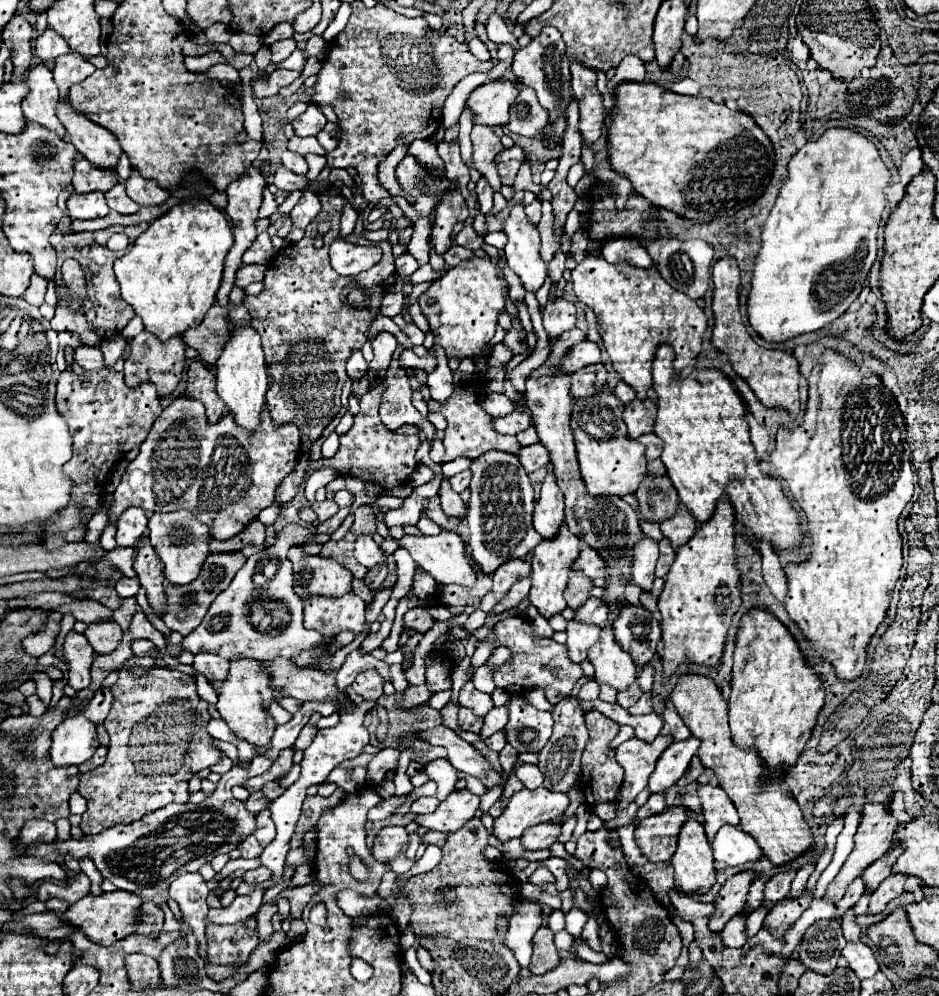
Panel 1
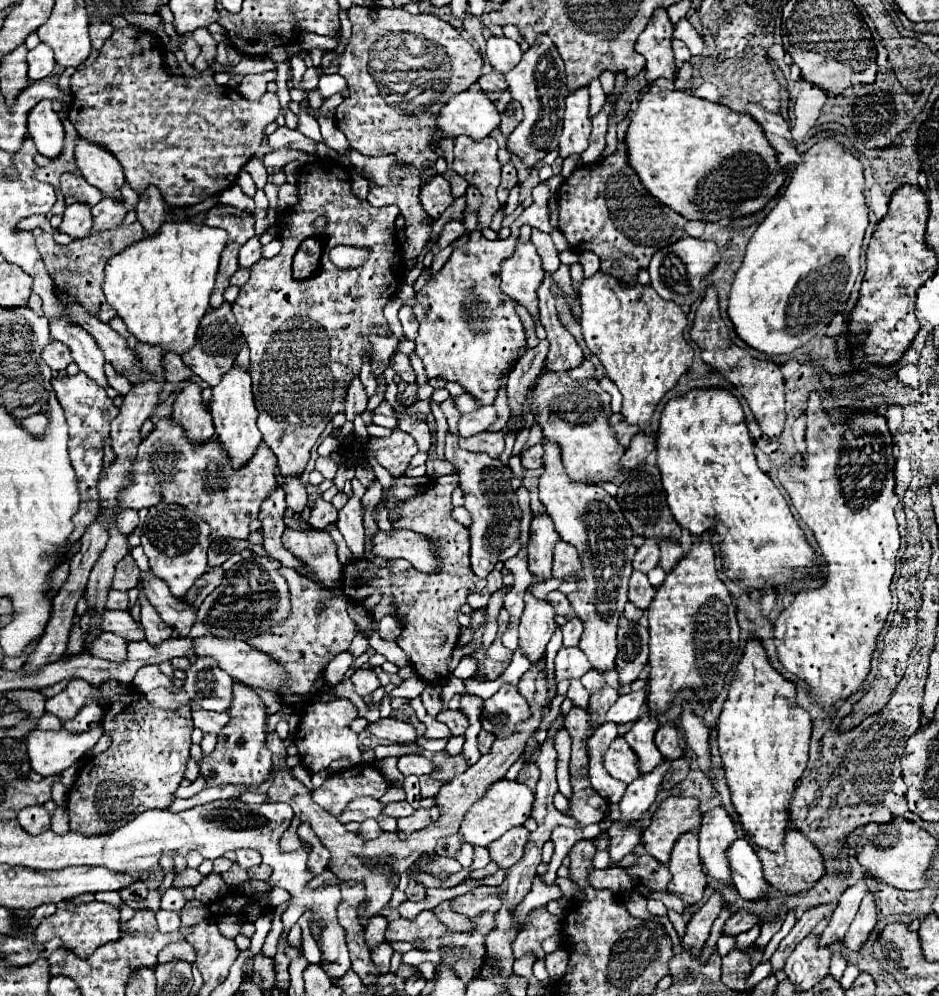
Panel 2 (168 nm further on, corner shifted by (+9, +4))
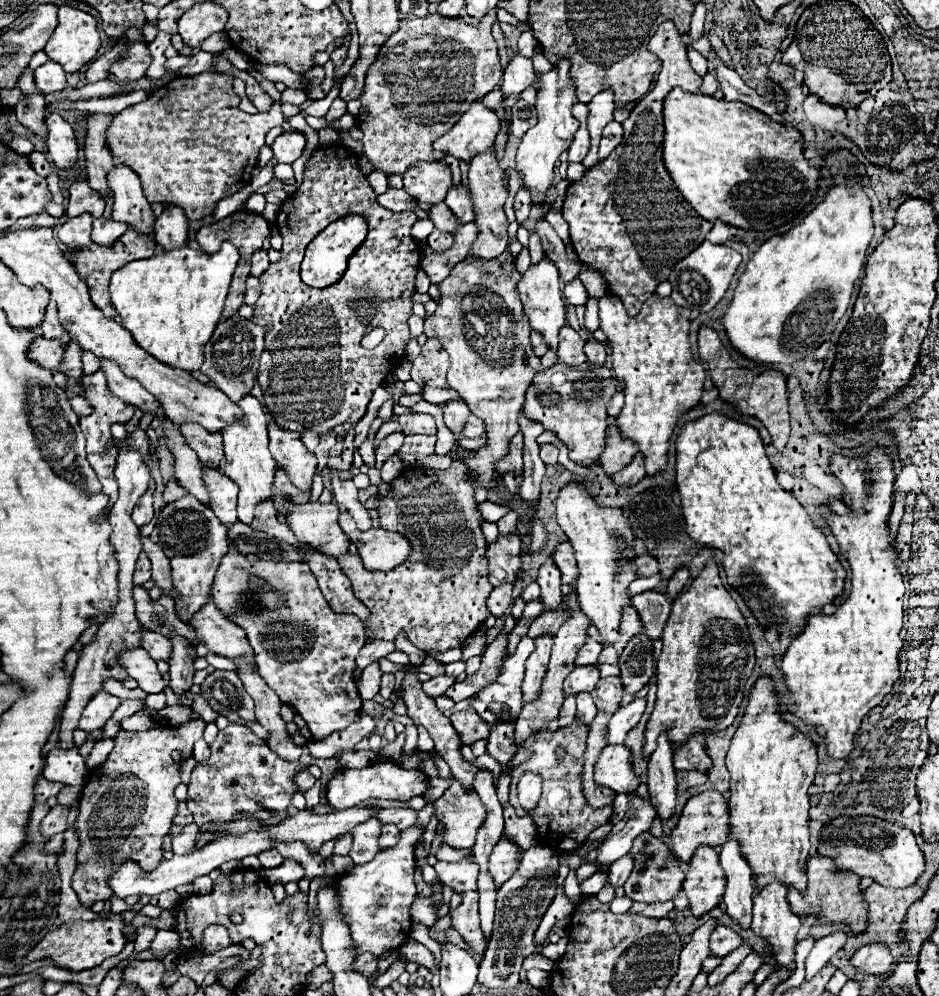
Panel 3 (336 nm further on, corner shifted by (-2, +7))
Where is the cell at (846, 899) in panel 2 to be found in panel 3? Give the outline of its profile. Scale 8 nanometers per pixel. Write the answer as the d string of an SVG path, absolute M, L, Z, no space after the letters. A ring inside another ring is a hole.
M836 930L820 940L816 940L812 952L806 958L806 980L816 976L816 972L846 944L848 934L844 930Z

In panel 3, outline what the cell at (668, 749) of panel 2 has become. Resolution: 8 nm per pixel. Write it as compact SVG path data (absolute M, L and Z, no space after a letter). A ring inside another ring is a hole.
M690 736L684 744L678 744L678 748L674 748L674 766L678 770L706 772L712 766L712 762L706 754L706 748L694 736Z

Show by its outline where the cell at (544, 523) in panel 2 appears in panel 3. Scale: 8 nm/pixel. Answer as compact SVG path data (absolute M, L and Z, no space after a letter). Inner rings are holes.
M548 556L546 562L538 568L536 582L542 588L544 608L558 608L558 604L562 602L562 574L552 556Z

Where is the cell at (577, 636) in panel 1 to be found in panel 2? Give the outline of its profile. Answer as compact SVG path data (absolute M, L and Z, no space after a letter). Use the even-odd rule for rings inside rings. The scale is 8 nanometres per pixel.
M561 647L555 657L555 681L563 679L581 679L591 669L585 653L577 647Z

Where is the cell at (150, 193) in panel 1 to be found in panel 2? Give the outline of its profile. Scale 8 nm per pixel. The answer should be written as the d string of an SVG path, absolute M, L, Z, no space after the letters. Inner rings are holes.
M149 187L141 195L141 201L137 203L135 209L137 209L137 221L143 225L147 235L155 235L155 231L159 231L159 227L167 221L165 201L155 187Z

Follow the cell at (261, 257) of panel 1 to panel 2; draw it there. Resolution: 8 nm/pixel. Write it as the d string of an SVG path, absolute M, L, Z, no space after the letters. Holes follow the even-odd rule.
M253 237L239 251L239 267L249 269L259 257L261 257L261 243L259 243L259 237Z

